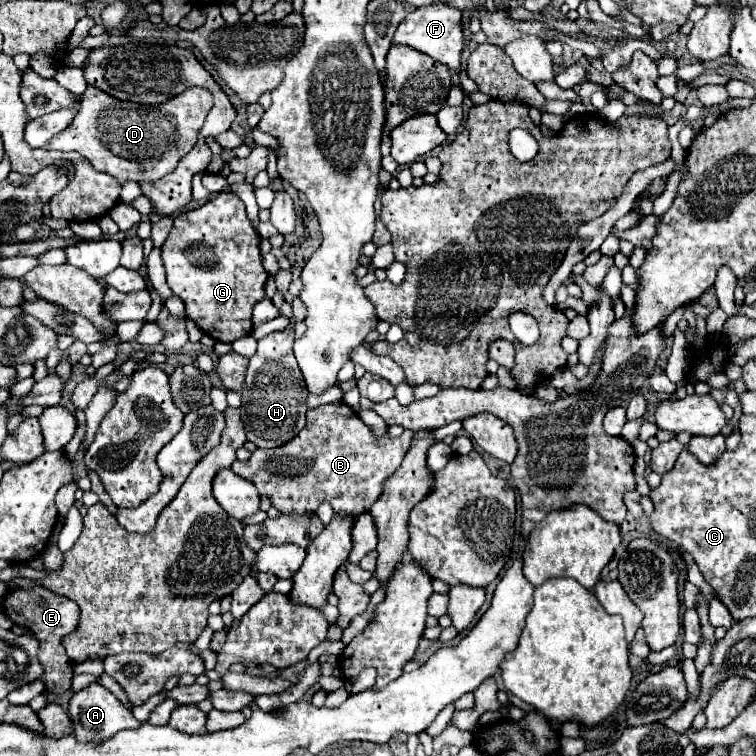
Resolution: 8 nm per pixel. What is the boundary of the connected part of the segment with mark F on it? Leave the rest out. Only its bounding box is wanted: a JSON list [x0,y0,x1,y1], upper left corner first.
[392,2,464,74]

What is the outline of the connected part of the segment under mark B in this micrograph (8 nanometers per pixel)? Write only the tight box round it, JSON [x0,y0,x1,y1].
[232,402,412,516]

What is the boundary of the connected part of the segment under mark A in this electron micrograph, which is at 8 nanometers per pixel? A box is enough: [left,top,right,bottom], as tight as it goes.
[68,684,140,744]

